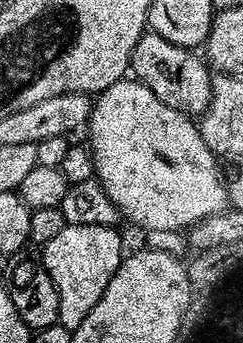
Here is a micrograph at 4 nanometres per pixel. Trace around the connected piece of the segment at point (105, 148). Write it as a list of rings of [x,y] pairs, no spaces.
[[[133,78],[120,79],[103,92],[97,93],[90,109],[88,149],[93,160],[93,175],[108,198],[112,198],[119,213],[129,223],[147,232],[186,230],[191,224],[227,207],[226,185],[221,179],[218,181],[219,161],[208,150],[201,127],[189,119],[193,120],[183,109],[160,102],[160,98],[156,98],[148,86]]]

